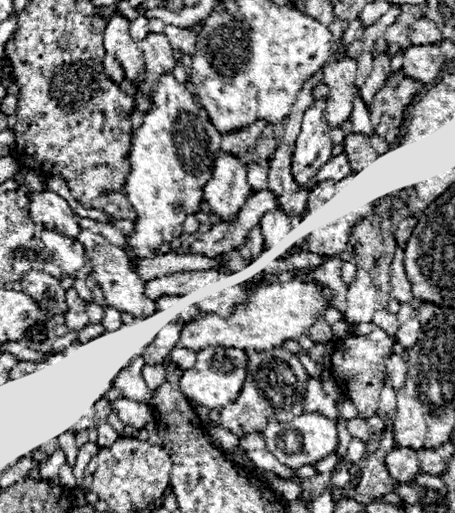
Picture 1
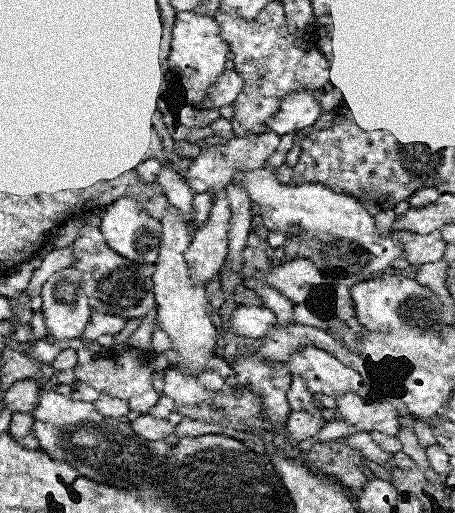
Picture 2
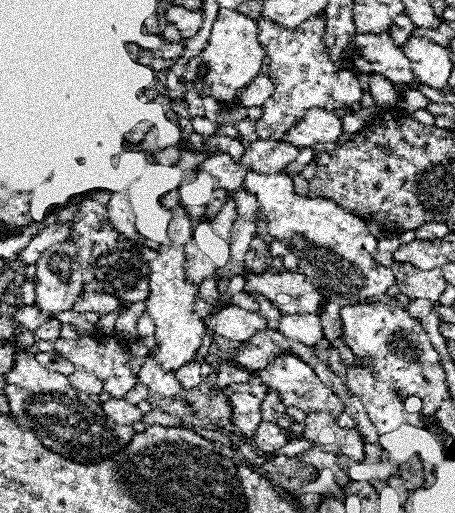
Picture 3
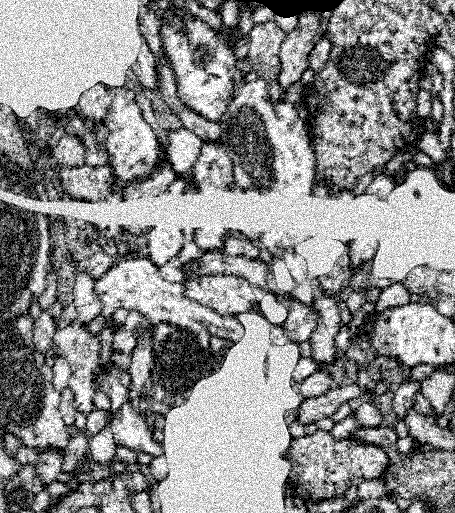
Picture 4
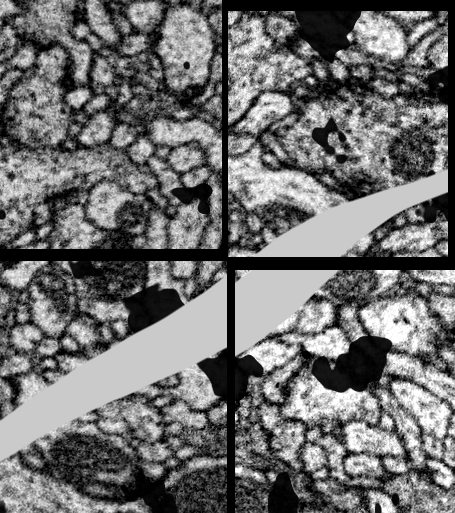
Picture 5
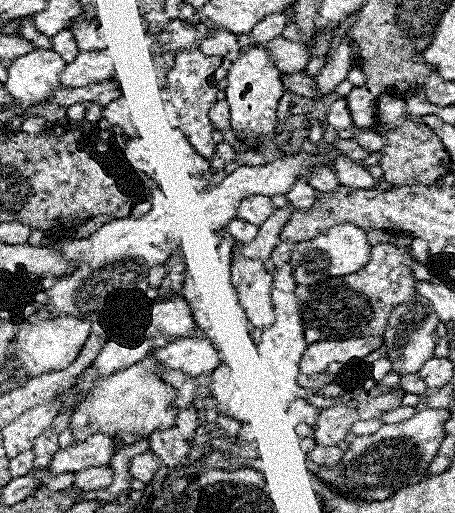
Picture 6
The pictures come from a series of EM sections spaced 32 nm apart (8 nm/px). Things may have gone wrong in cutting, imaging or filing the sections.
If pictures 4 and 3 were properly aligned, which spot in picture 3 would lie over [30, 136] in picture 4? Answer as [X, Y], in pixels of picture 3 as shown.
[268, 478]

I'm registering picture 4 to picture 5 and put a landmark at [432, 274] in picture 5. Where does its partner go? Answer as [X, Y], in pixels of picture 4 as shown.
[258, 49]

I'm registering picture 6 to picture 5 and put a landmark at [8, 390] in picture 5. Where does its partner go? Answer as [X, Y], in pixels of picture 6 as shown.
[448, 424]

